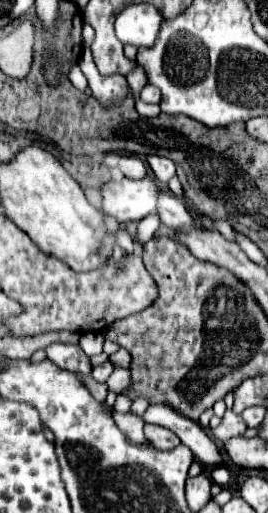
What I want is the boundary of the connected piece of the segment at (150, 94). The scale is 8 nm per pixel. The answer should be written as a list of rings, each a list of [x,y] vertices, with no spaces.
[[[149,83],[142,89],[139,97],[141,97],[145,103],[159,103],[159,101],[161,101],[161,93],[159,93],[159,89],[153,87],[153,85]]]

